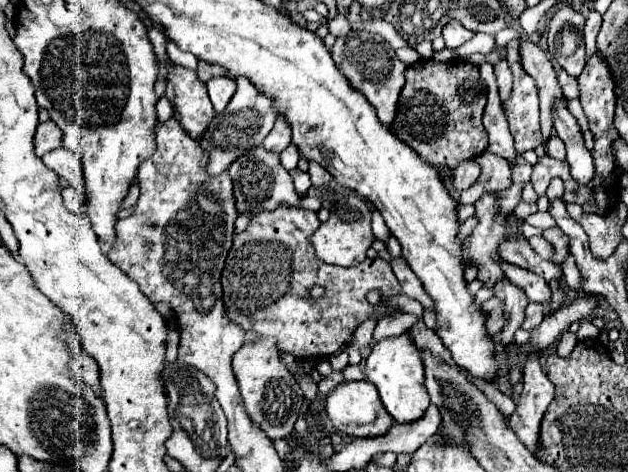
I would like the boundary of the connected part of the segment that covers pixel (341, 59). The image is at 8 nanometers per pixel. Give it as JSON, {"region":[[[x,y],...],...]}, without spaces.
{"region":[[[351,31],[345,37],[339,37],[335,45],[331,47],[333,63],[341,69],[341,73],[347,77],[351,87],[355,87],[359,93],[365,95],[365,99],[375,107],[379,121],[385,127],[393,125],[399,93],[405,85],[405,69],[407,65],[397,59],[395,51],[385,43],[383,37],[367,31]]]}

